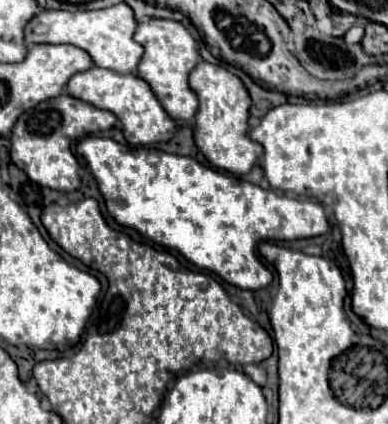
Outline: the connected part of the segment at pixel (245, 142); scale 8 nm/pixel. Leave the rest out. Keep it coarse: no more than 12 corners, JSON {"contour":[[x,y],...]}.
{"contour":[[199,62],[195,142],[243,176],[263,146],[249,138],[251,96],[239,76]]}

